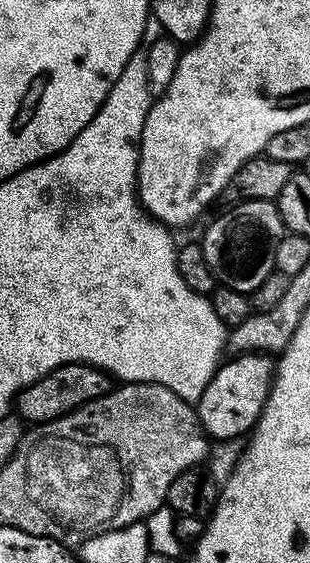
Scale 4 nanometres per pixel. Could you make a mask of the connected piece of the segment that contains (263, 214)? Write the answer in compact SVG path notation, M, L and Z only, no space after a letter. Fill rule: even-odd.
M248 200L231 205L230 210L226 210L200 237L200 245L204 252L204 260L208 260L208 268L212 268L215 279L223 287L234 289L238 293L247 296L253 295L264 280L268 280L270 274L275 273L274 261L276 260L276 244L280 244L284 227L282 217L274 202L265 202L264 200Z

